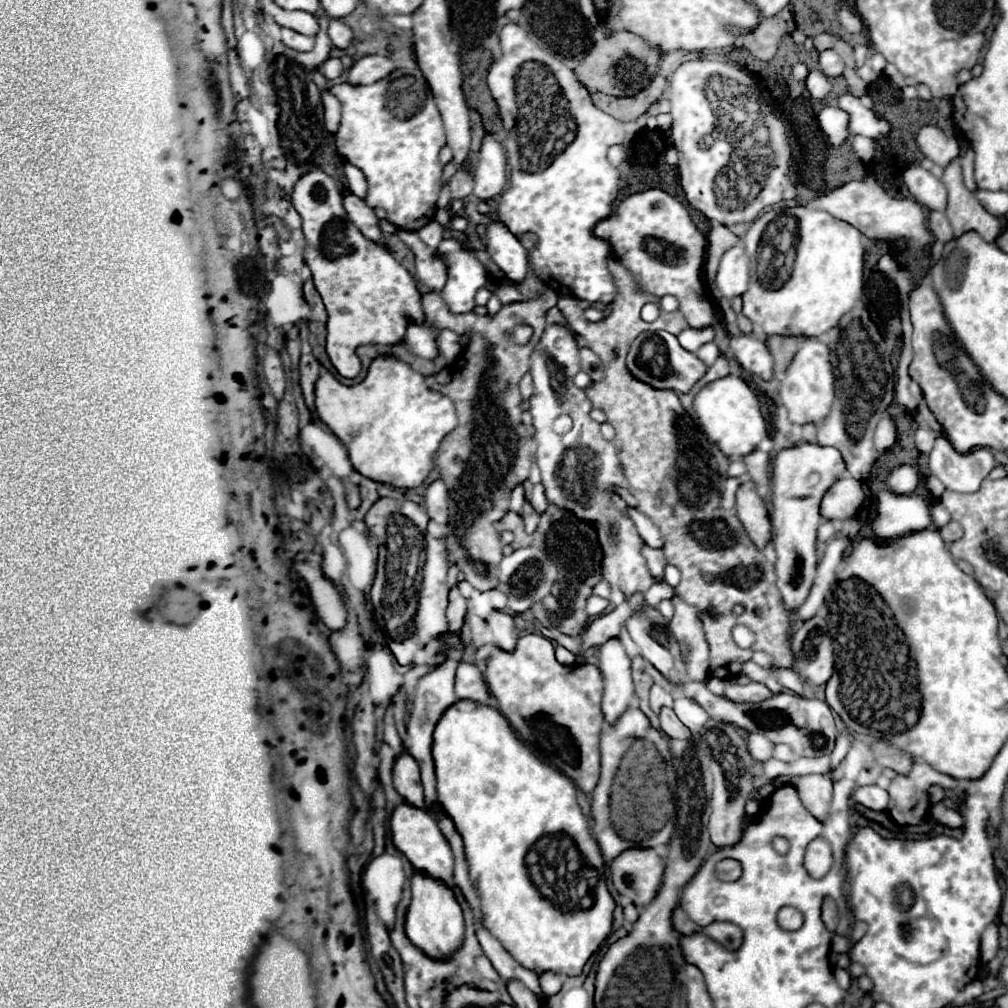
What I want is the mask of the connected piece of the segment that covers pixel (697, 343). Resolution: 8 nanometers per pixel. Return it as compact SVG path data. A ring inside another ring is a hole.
M710 325L710 327L702 327L702 329L692 329L692 327L688 327L688 329L684 329L684 331L678 335L678 339L680 339L680 345L682 345L684 349L688 349L688 351L698 351L704 343L708 343L708 341L714 339L714 327L712 327L712 325Z

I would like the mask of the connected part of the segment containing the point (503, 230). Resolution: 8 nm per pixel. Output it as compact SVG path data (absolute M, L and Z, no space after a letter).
M474 201L466 203L464 213L474 225L486 227L486 231L484 231L486 251L492 257L492 261L506 273L508 279L522 281L528 273L528 253L522 247L522 243L518 241L518 237L514 233L510 233L510 229L502 221L482 215L476 209Z

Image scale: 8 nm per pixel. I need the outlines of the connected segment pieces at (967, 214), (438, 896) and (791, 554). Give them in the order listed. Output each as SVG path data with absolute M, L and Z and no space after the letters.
M952 161L952 165L948 165L948 169L944 169L944 177L942 183L948 189L948 221L954 229L954 237L958 239L960 235L968 233L968 231L976 231L984 241L994 243L996 237L1000 235L1000 221L998 217L990 215L980 201L964 187L964 179L962 179L962 169L958 161Z
M424 871L414 873L412 901L406 915L406 933L408 939L418 949L424 949L424 953L428 953L430 957L450 957L460 947L464 937L464 915L452 887L448 887L440 879L432 879Z
M798 441L792 447L778 451L774 457L772 477L772 543L778 555L776 575L778 589L784 597L786 609L798 609L812 587L816 575L816 531L822 523L820 501L824 493L846 475L846 461L836 447L822 447L810 441Z

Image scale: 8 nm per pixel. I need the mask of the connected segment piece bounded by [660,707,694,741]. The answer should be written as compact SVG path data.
M662 707L660 711L660 727L662 731L672 739L694 739L692 731L676 717L676 713L670 707Z

